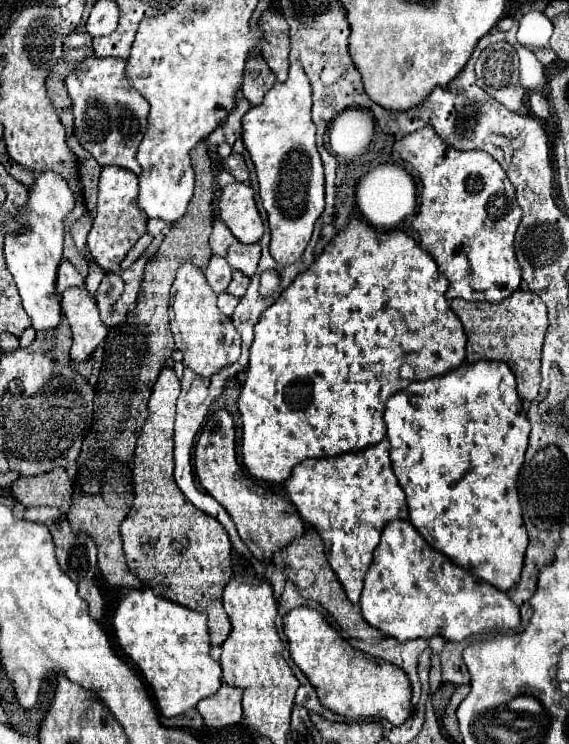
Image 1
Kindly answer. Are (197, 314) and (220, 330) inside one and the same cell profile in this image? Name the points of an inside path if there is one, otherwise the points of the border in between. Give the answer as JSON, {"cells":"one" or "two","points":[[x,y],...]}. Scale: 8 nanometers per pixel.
{"cells":"one","points":[[206,327]]}

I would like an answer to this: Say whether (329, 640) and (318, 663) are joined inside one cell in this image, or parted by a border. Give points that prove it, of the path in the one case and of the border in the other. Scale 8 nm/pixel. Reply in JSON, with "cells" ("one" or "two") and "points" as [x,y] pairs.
{"cells":"one","points":[[321,658]]}

